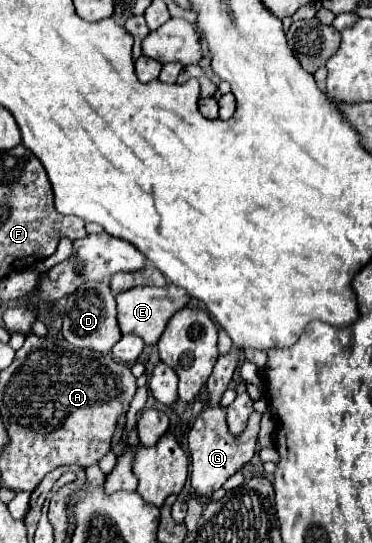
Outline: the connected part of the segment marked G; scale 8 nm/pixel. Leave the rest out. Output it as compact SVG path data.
M205 409L197 415L193 429L189 431L189 453L191 453L191 487L193 493L199 499L211 499L211 495L223 487L223 483L237 473L255 453L255 443L257 443L257 433L259 433L259 423L261 423L261 413L253 413L249 417L247 429L241 435L241 439L231 439L231 433L225 423L225 409Z

